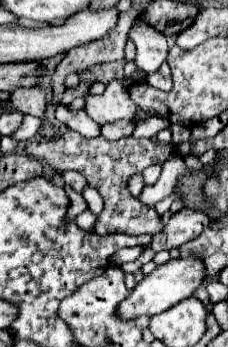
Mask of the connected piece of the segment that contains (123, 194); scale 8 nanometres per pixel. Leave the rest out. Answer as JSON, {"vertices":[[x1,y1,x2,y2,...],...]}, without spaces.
{"vertices":[[68,129,66,133,62,133,56,139,50,139,50,141,32,141,24,149,24,155,48,163,56,173,64,173,64,171,82,173,86,177,88,185,100,193,100,197,104,199,104,211,100,213,100,217,94,225,94,231,98,235,110,235,110,233,156,235,162,231,158,213,152,207,146,207,140,201,136,201,130,195,126,183,128,183,130,175,142,173,148,165,164,163,172,153,176,153,176,147,172,143,152,143,150,139,134,139,134,137,108,141,102,135,94,137,94,139,86,139,72,129]]}

